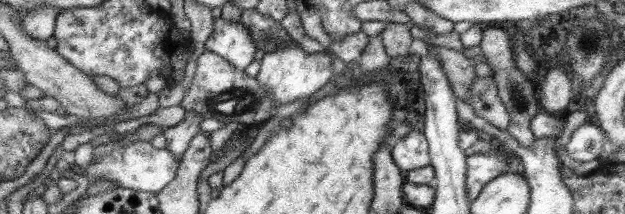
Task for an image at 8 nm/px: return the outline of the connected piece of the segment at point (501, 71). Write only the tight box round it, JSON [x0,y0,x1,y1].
[479,27,540,147]

